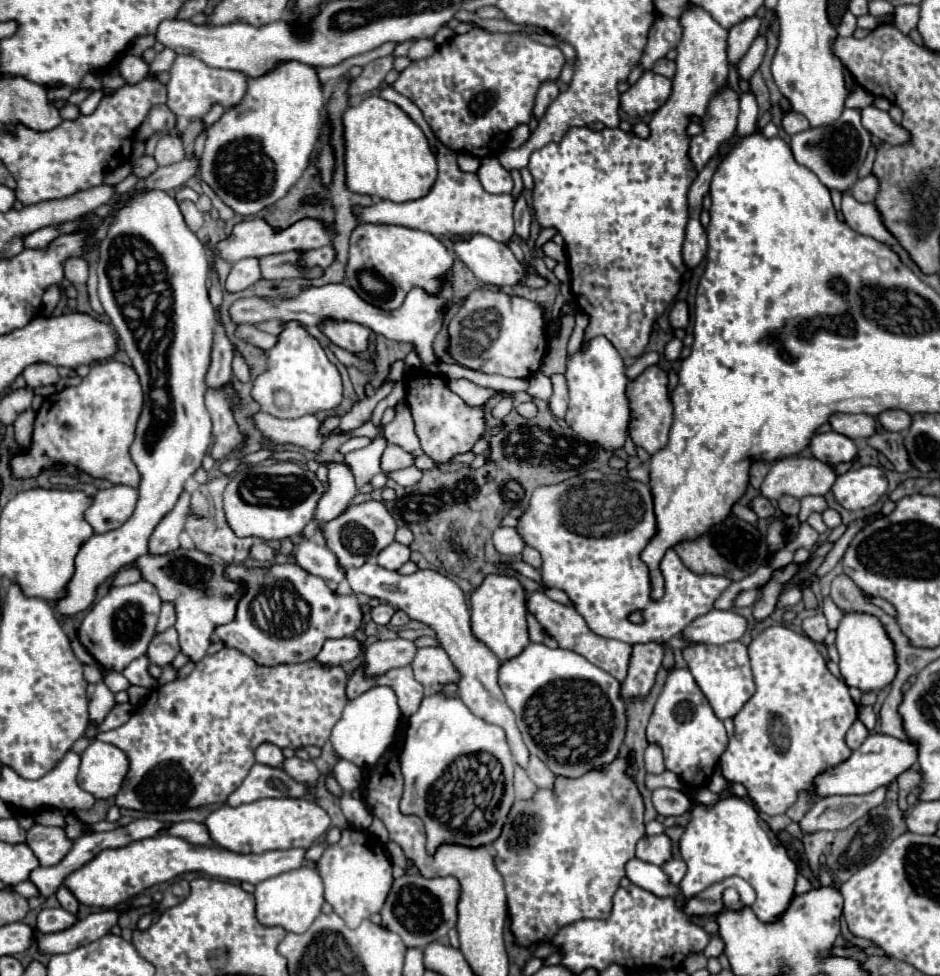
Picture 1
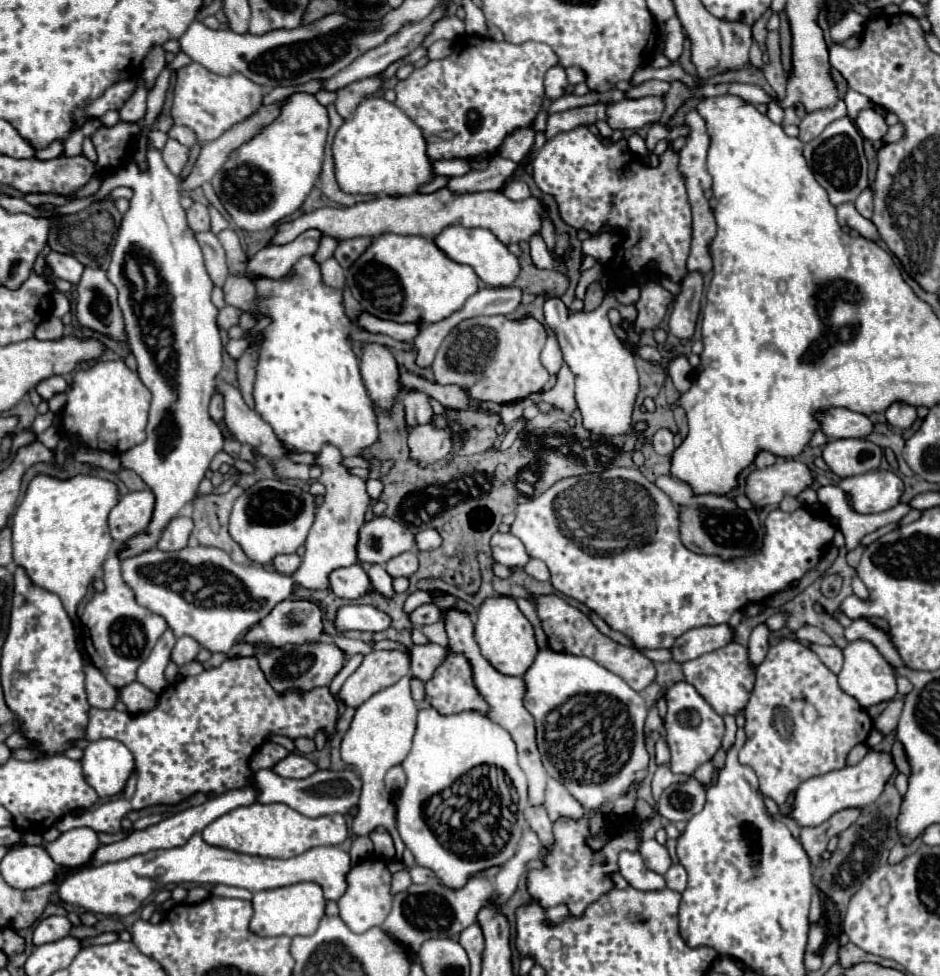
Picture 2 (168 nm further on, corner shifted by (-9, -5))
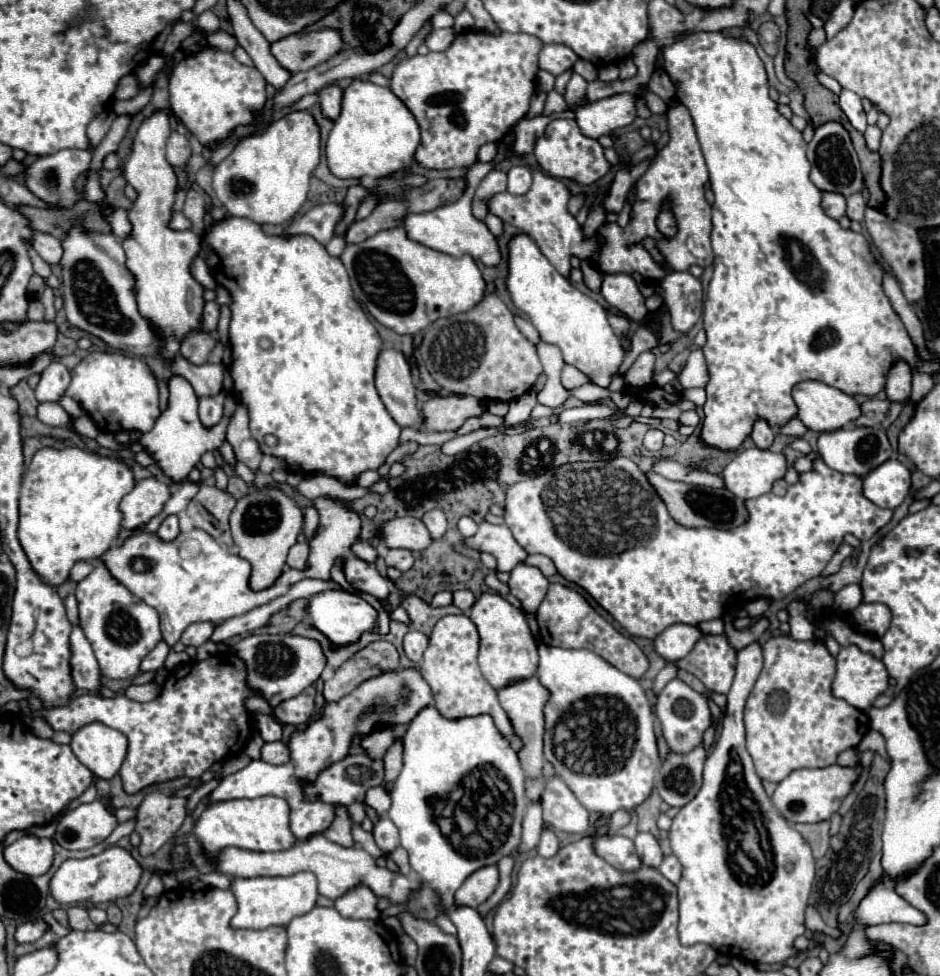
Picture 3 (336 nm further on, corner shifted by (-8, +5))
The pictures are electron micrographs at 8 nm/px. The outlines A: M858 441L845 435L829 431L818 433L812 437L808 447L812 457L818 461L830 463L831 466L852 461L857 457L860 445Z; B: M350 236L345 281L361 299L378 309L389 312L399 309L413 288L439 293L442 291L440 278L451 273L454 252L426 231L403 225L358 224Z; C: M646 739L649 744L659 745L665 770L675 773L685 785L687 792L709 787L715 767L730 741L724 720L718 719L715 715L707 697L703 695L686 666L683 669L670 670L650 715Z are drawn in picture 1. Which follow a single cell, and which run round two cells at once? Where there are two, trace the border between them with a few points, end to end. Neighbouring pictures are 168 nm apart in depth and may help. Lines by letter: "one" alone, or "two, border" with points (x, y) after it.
A: one
B: one
C: one

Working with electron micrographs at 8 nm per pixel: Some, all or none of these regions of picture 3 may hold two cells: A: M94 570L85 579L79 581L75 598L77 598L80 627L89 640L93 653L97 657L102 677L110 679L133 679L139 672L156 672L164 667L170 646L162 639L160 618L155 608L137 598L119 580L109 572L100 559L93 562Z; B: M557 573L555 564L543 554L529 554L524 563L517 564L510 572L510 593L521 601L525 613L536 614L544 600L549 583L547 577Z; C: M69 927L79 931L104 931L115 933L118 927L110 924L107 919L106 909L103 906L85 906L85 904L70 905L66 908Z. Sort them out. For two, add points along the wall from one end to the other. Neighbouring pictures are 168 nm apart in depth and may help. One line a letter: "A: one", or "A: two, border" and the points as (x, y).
A: two, border (162, 639), (142, 658), (139, 664), (140, 671)
B: two, border (524, 563), (536, 567), (546, 577)
C: two, border (87, 906), (87, 915), (95, 923), (108, 922)

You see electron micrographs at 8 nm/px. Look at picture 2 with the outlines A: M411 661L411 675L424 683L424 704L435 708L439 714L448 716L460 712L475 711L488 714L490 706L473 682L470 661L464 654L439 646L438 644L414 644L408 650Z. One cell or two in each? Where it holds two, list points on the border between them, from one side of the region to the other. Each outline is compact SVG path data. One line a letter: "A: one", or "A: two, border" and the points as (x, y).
A: two, border (447, 649), (445, 656), (425, 683)

